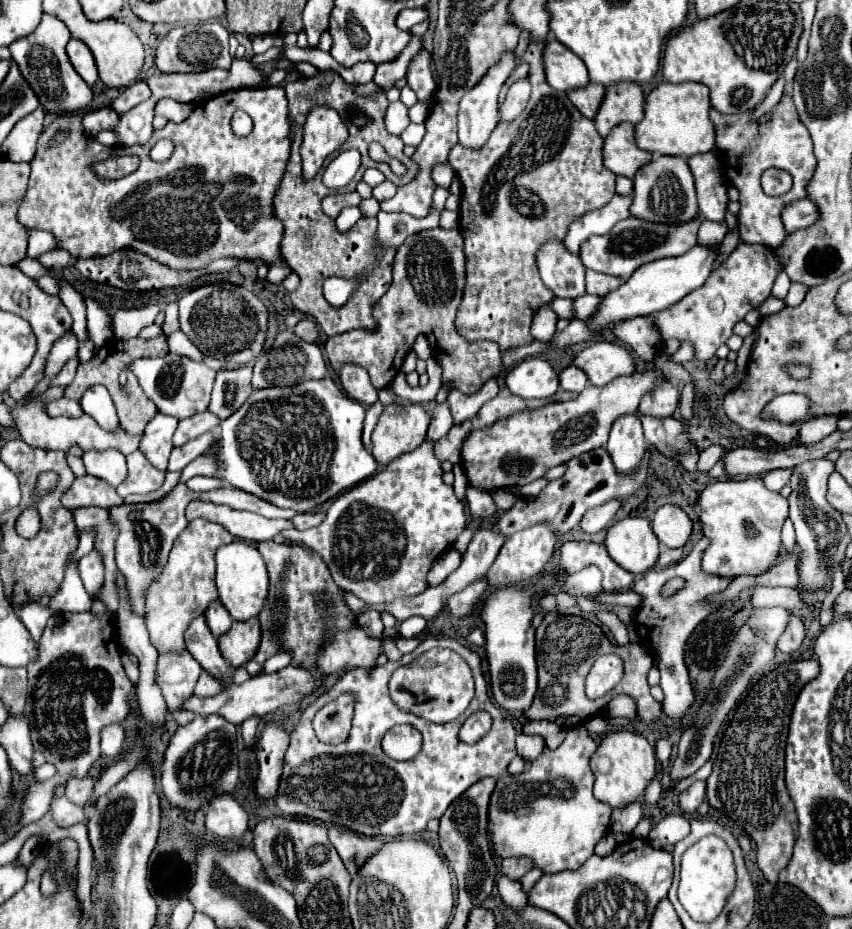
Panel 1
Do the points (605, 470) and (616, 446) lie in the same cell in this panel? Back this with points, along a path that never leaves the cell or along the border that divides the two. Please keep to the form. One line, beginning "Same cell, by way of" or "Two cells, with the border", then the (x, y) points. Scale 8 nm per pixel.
Two cells, with the border (606, 446), (607, 453), (615, 464), (615, 469), (622, 476), (636, 475), (636, 472), (641, 468), (644, 456), (647, 455)

